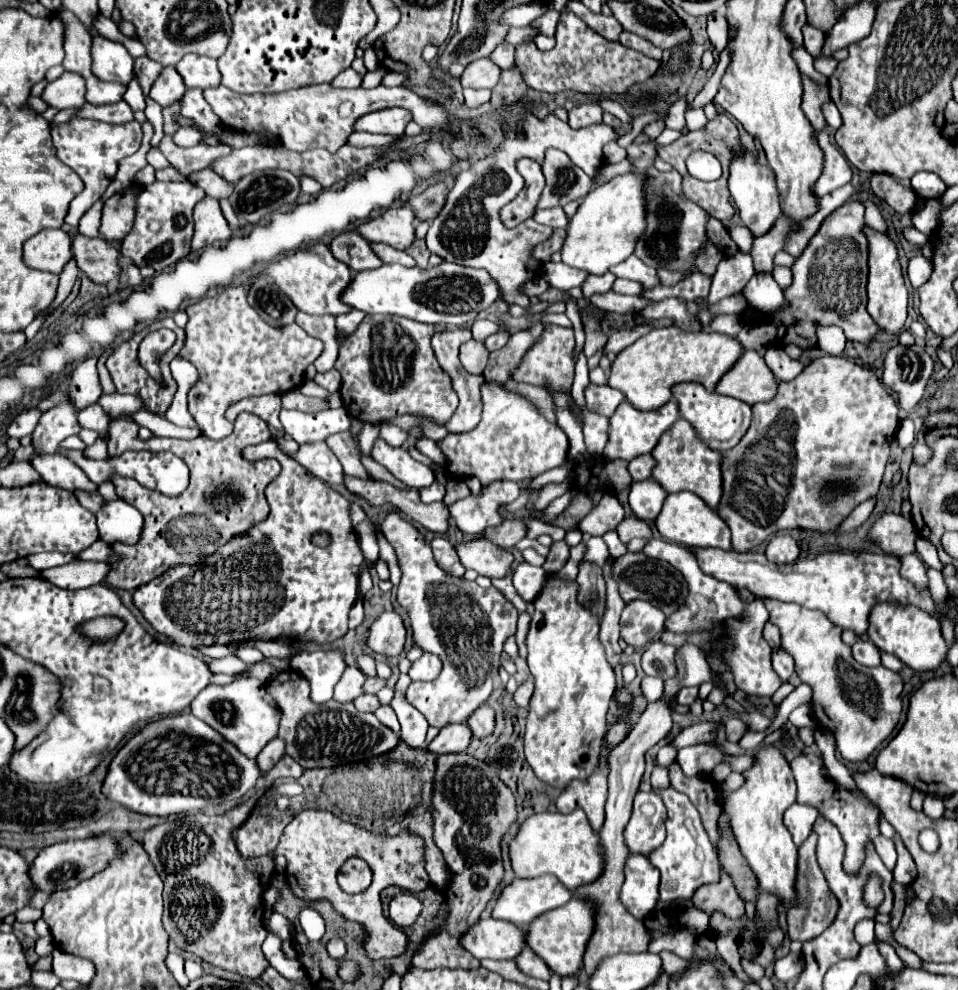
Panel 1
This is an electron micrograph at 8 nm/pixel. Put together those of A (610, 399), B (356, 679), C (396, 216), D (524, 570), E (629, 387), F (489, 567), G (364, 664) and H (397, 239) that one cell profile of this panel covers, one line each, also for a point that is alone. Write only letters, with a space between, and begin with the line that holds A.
A
B
C H
D
E
F
G

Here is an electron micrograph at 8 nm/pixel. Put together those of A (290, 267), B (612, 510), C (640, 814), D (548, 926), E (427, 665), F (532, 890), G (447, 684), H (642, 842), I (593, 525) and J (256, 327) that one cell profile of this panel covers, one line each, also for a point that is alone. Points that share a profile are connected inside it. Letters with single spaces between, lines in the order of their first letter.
A
B I
C H
D
E
F
G
J

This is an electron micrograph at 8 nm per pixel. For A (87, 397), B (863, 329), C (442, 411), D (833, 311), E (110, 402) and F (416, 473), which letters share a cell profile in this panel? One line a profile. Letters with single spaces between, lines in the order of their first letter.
A
B D
C
E
F

